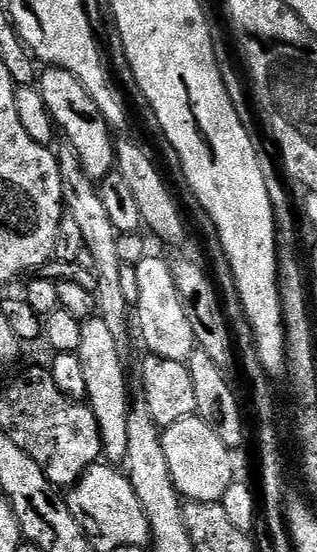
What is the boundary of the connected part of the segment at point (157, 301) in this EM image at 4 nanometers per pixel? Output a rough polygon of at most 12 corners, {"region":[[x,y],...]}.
{"region":[[171,264],[136,265],[140,337],[153,357],[187,362],[198,346]]}

